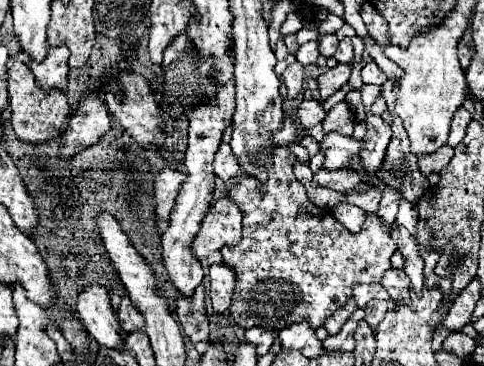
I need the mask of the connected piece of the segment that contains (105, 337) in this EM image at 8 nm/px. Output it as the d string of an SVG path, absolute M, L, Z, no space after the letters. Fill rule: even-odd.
M92 285L78 295L76 311L80 315L86 331L98 341L102 347L124 349L124 341L120 339L120 327L116 313L112 309L110 293L106 287Z

